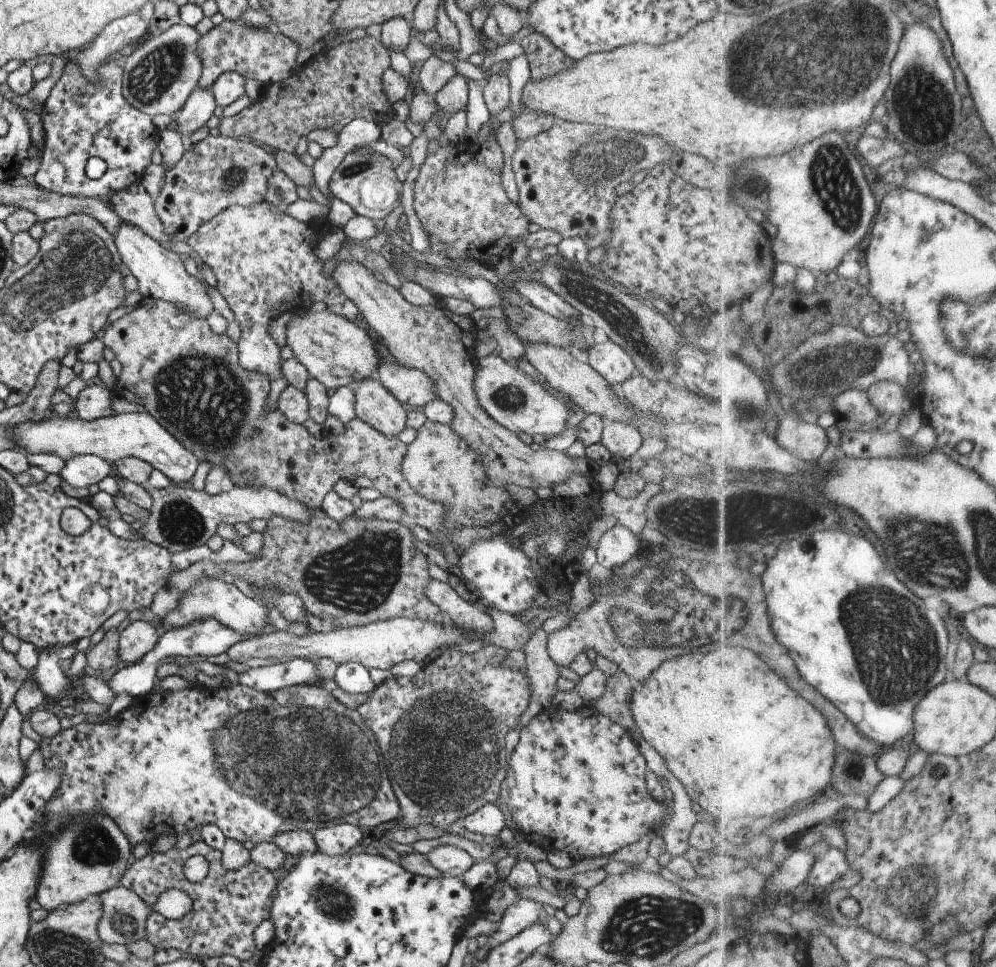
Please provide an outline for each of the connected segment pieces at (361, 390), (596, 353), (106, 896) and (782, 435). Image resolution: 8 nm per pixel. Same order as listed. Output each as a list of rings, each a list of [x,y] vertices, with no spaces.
[[[369,377],[364,378],[362,382],[354,384],[354,396],[357,418],[373,426],[378,432],[385,434],[389,439],[398,439],[398,434],[406,428],[408,412],[378,380],[373,380]]]
[[[610,340],[592,344],[588,364],[611,386],[621,386],[628,378],[632,378],[637,373],[628,354]]]
[[[120,885],[98,896],[103,906],[97,931],[104,943],[128,946],[147,938],[147,918],[152,910],[142,897]]]
[[[792,416],[784,418],[778,436],[779,443],[803,461],[814,463],[830,448],[830,436],[820,424],[810,424]]]

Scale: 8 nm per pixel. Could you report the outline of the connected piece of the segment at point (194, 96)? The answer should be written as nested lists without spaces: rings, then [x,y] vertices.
[[[196,86],[192,90],[192,94],[188,96],[188,100],[184,102],[184,106],[175,115],[174,121],[178,124],[177,132],[182,134],[184,143],[187,144],[190,136],[196,132],[196,130],[205,127],[206,123],[214,115],[214,110],[217,107],[214,94],[212,94],[211,88],[204,90]]]

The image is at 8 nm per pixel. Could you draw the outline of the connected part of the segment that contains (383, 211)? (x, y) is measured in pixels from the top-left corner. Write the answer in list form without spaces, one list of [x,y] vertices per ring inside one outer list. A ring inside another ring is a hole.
[[[350,152],[332,174],[328,184],[330,194],[350,205],[356,215],[384,220],[401,205],[403,184],[396,178],[395,167],[395,162],[383,154]]]

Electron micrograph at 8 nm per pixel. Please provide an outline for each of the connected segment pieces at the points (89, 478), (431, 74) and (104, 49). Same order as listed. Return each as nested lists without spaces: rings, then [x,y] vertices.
[[[80,455],[66,461],[59,475],[74,488],[88,488],[92,484],[98,484],[111,472],[112,465],[107,460],[96,455]]]
[[[432,55],[423,62],[418,81],[424,92],[436,95],[456,74],[455,65]]]
[[[139,13],[135,15],[128,15],[120,17],[119,19],[109,22],[98,35],[98,38],[94,39],[86,48],[82,51],[78,51],[74,59],[70,59],[68,69],[73,69],[83,77],[86,77],[89,81],[97,83],[99,79],[97,76],[98,67],[105,62],[106,58],[110,58],[112,54],[116,54],[128,44],[137,45],[149,35],[148,26],[149,24],[140,18]]]

